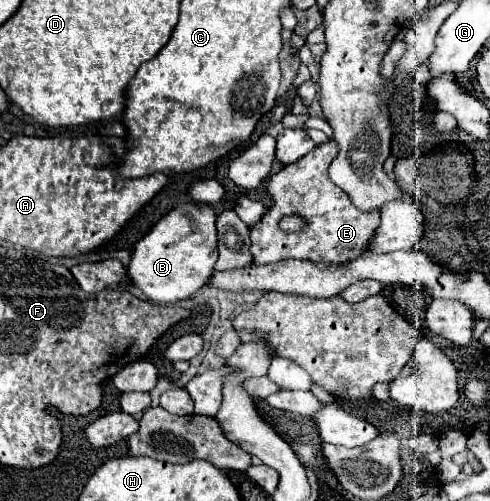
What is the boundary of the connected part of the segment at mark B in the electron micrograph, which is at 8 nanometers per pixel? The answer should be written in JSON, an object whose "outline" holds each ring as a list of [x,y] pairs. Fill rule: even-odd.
{"outline":[[[186,203],[162,217],[148,235],[134,245],[134,255],[128,265],[132,285],[156,305],[174,305],[188,301],[212,277],[216,251],[216,215],[212,207]]]}

